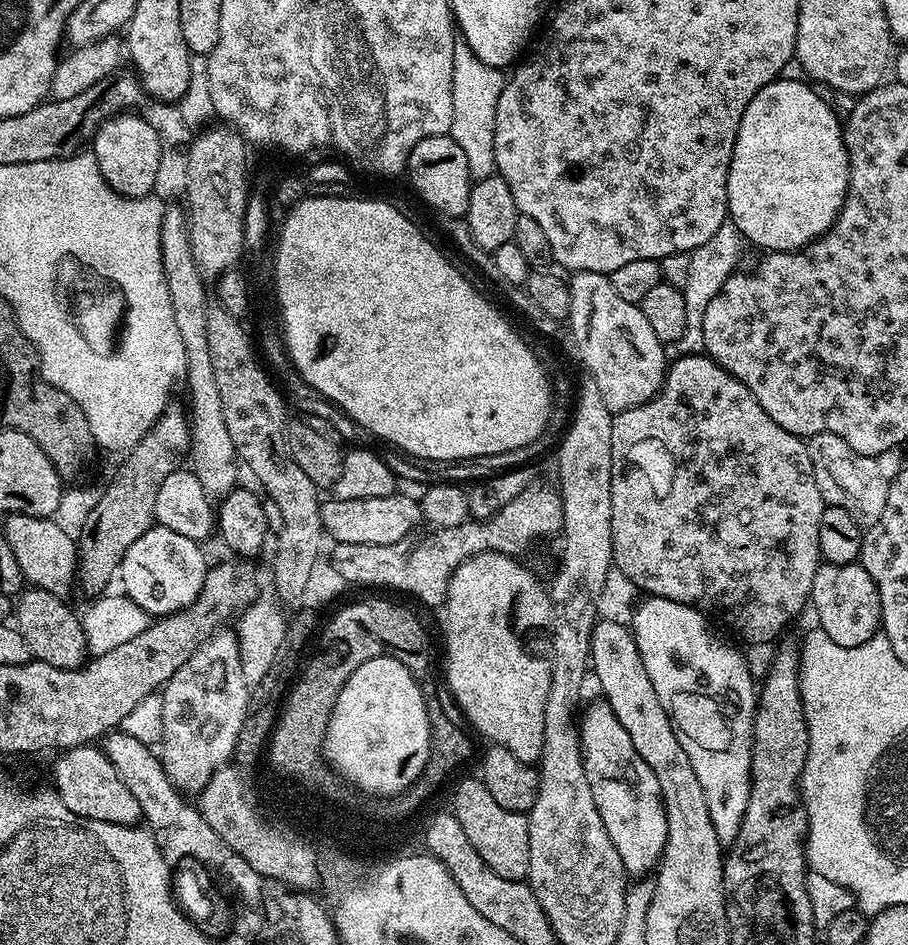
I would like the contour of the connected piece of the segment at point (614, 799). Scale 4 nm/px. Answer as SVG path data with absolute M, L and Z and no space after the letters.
M606 702L599 703L590 705L584 712L584 721L581 719L578 724L581 749L596 748L596 753L585 759L584 769L588 777L594 778L602 822L610 834L610 842L614 842L622 858L625 873L652 870L664 854L668 833L658 778L654 778L654 770L650 770L650 766L642 762L638 750L634 750L634 744L626 730L622 730L614 710L610 710Z

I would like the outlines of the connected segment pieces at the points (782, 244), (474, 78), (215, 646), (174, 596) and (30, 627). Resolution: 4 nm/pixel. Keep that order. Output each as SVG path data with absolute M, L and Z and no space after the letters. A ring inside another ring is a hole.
M777 78L772 83L762 86L754 98L750 98L750 106L746 106L746 114L742 114L742 122L738 126L738 138L734 142L732 161L728 167L728 215L731 223L735 224L741 237L758 247L769 252L796 252L804 248L818 237L828 231L828 227L835 222L840 207L844 205L844 199L848 193L848 151L844 145L844 125L841 117L836 117L836 112L828 108L828 104L812 88L799 84L796 80L784 80Z
M467 50L456 53L454 62L454 114L452 115L452 139L462 146L462 154L466 154L466 166L470 170L473 181L481 180L496 172L494 158L494 122L498 110L498 98L502 98L502 90L506 83L505 73L499 68L486 66L477 56Z
M209 637L196 648L167 681L161 695L163 734L158 745L160 764L177 791L188 796L199 795L213 774L231 761L240 728L248 715L250 686L242 672L238 641L233 637L218 637Z
M161 526L148 528L138 542L129 546L120 563L118 580L124 583L122 592L152 618L183 612L204 588L204 575L210 564L204 561L202 548L199 543L176 534L174 530Z
M25 587L14 600L14 627L22 634L24 645L28 647L31 659L41 660L43 664L59 668L79 668L85 663L84 656L89 655L86 634L81 624L81 617L72 613L72 608L61 597L41 588Z

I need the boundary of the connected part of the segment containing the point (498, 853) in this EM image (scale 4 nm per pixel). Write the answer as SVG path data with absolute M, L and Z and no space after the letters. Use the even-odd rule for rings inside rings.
M479 778L460 780L452 792L450 811L461 823L466 832L470 846L481 856L490 870L502 878L523 881L530 866L530 834L528 818L523 812L506 810L506 806L498 806L486 790L484 781Z

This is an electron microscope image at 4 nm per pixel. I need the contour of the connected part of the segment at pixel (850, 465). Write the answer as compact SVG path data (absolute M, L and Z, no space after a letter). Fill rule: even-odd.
M829 432L811 436L806 443L814 467L814 478L824 502L829 507L846 510L861 526L871 523L876 510L883 508L886 502L890 483L879 466L880 462L875 457L858 454L846 446L842 438Z

